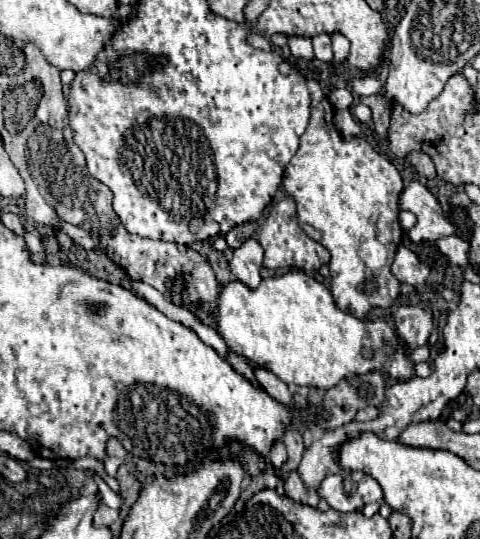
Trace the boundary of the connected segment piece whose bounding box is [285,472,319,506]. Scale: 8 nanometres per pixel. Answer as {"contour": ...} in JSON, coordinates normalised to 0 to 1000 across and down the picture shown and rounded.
{"contour":[[[606,876],[594,891],[594,920],[606,924],[610,931],[623,935],[640,935],[640,939],[660,939],[665,920],[660,913],[635,913],[635,902],[627,898],[627,887],[619,883],[619,876]]]}

